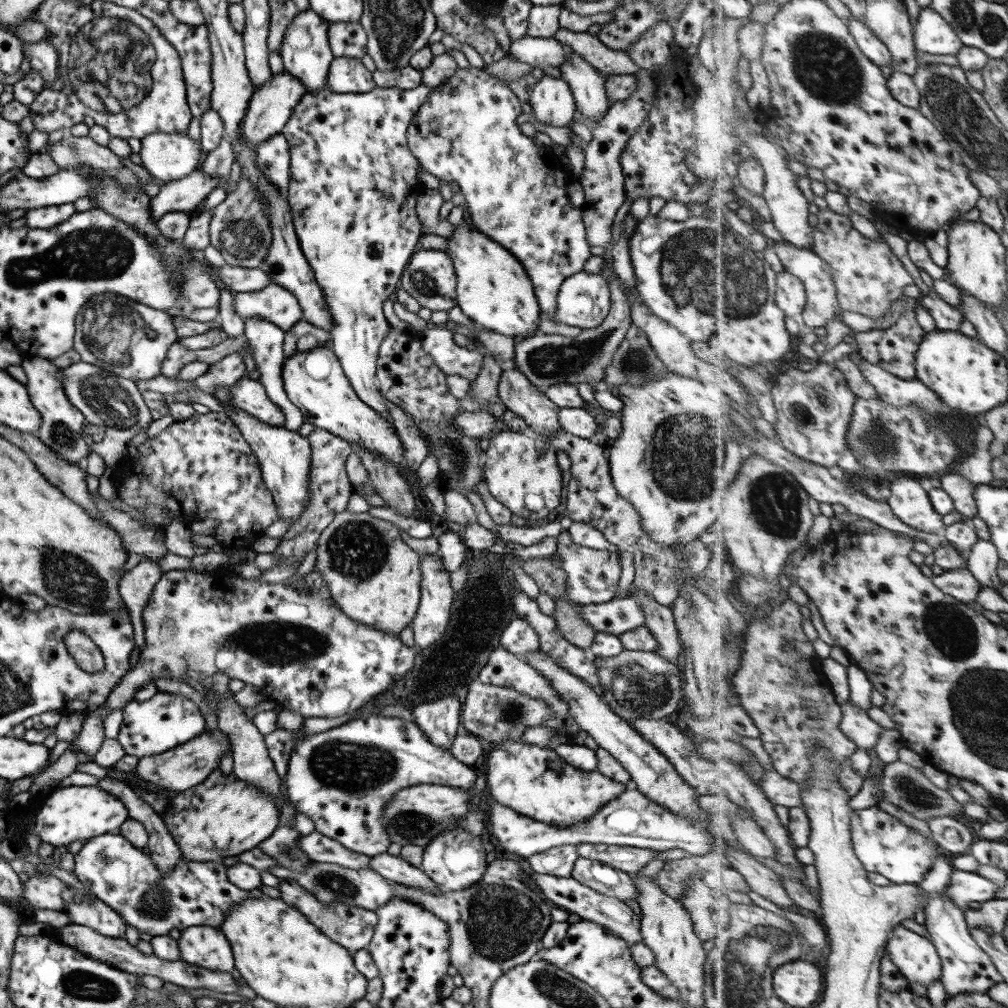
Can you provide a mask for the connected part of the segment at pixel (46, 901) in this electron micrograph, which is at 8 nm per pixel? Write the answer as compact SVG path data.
M35 875L22 882L22 891L25 904L34 909L50 909L64 911L66 902L62 892L68 888L60 878L54 875Z

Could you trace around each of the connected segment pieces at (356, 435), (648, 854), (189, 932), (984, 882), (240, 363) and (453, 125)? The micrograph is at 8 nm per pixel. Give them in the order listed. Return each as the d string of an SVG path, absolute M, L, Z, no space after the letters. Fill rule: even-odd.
M317 345L308 351L295 351L283 362L281 375L284 390L290 402L302 411L306 423L312 423L315 428L328 430L350 443L358 443L370 449L372 453L378 453L388 461L394 461L401 477L411 480L409 486L418 488L422 492L416 471L410 473L407 469L401 468L404 446L402 446L402 440L398 438L393 422L384 420L378 412L358 398L358 394L344 374L340 359L331 347Z
M576 844L578 856L610 865L616 870L631 875L642 870L650 860L658 856L659 850L633 846L608 846L608 844Z
M190 926L177 940L180 961L211 971L230 973L235 960L228 939L219 928Z
M955 869L952 886L948 888L946 895L950 895L958 905L968 910L972 908L972 902L985 903L996 899L1000 890L1000 884L990 878L975 872Z
M234 352L210 365L210 368L194 379L194 384L206 392L212 394L218 390L218 386L232 386L243 376L246 376L245 358L242 353Z
M468 66L467 69L458 68L456 74L450 75L444 83L434 87L432 94L428 96L428 100L418 108L416 115L412 117L411 126L408 127L407 142L408 148L412 154L419 160L420 167L424 167L426 171L440 180L447 180L448 182L456 182L458 184L462 195L466 199L466 207L470 213L472 219L472 227L479 232L482 232L486 237L498 242L502 247L506 248L526 270L527 276L530 278L533 286L538 304L541 312L544 316L547 316L550 320L554 320L554 313L556 313L556 305L558 291L560 285L574 274L583 271L584 264L590 257L590 244L587 242L587 233L583 222L582 212L579 208L575 208L568 196L568 186L572 184L576 179L571 172L564 167L564 163L560 161L559 154L555 153L552 148L540 147L534 143L534 140L522 133L516 125L516 118L522 114L522 108L520 100L516 97L516 94L508 87L504 80L500 80L491 74L488 74L486 70L478 67Z

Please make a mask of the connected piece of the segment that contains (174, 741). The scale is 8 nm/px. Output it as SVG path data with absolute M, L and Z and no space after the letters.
M158 691L150 700L128 702L122 710L123 722L115 740L126 754L138 758L167 753L176 746L184 745L196 736L200 737L207 725L198 706L182 694Z

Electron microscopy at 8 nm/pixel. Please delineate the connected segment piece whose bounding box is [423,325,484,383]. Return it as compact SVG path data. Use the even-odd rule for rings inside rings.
M429 326L423 332L423 349L448 375L462 375L470 383L476 381L483 364L484 352L456 346L453 334L445 328Z

